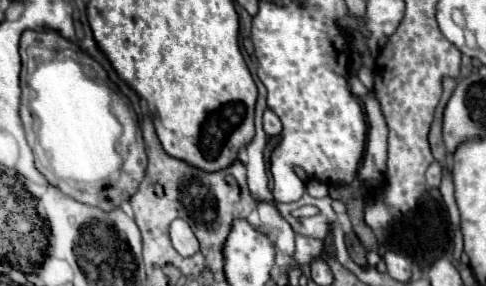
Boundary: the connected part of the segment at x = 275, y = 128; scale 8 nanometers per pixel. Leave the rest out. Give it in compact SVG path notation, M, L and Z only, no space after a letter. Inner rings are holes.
M269 108L263 114L263 128L267 136L277 136L281 132L281 120Z

